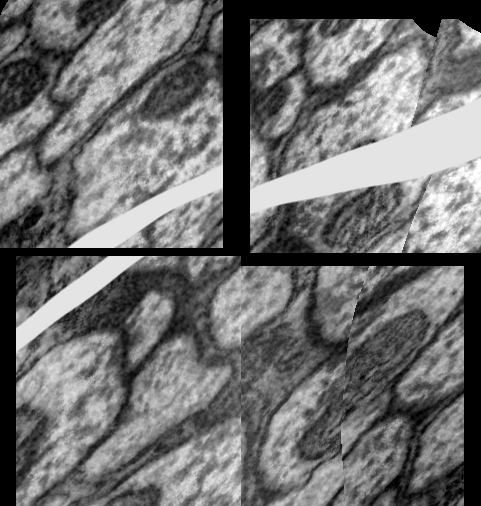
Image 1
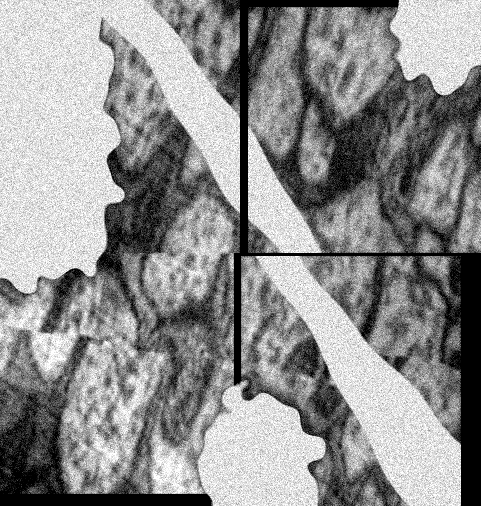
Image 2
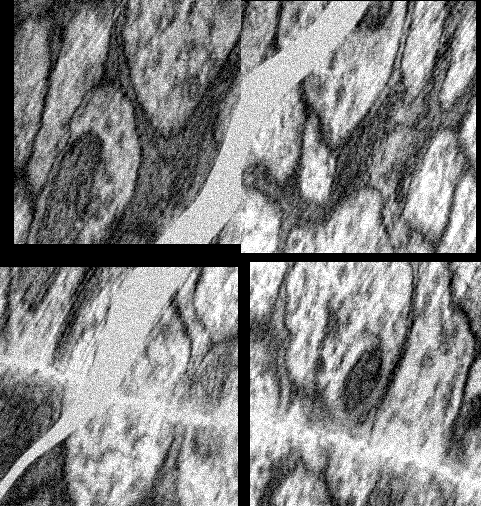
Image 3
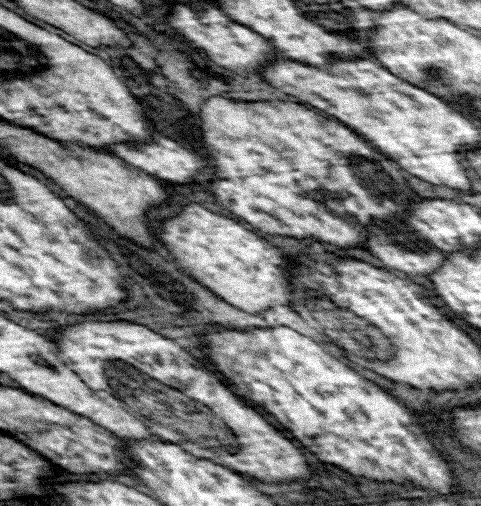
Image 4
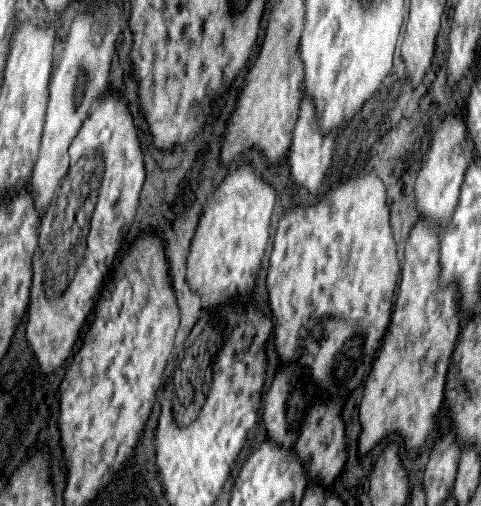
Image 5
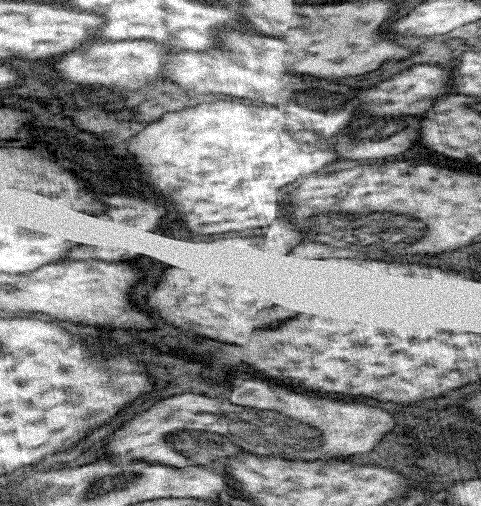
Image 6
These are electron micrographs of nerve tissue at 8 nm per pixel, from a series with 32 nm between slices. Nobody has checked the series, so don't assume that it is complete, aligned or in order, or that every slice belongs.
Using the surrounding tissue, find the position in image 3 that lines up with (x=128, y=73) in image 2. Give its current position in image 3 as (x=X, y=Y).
(x=156, y=41)

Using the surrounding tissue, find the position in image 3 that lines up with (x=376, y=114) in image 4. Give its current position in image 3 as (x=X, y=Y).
(x=425, y=363)

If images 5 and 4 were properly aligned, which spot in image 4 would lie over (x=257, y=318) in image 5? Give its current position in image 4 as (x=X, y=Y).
(x=307, y=254)

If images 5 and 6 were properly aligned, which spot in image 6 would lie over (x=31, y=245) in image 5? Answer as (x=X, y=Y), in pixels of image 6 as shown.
(x=278, y=463)

